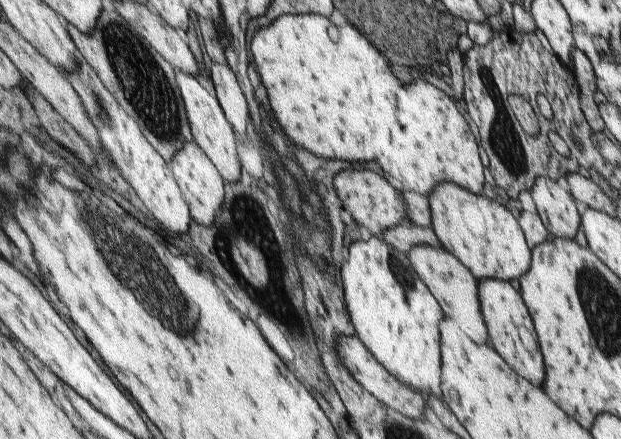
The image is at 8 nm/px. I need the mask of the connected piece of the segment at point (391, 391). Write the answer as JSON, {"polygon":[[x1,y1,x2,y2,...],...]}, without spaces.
{"polygon":[[341,335,335,340,335,352,341,360,341,364,347,368,347,372,351,374,355,381,369,392,370,396,377,398,379,402,383,402,385,406,399,412,406,418,411,420,424,419,423,410,426,405,426,398,419,392,413,392,413,388,403,386,396,376,389,374,373,356,371,352,361,344,361,340,356,335]]}

